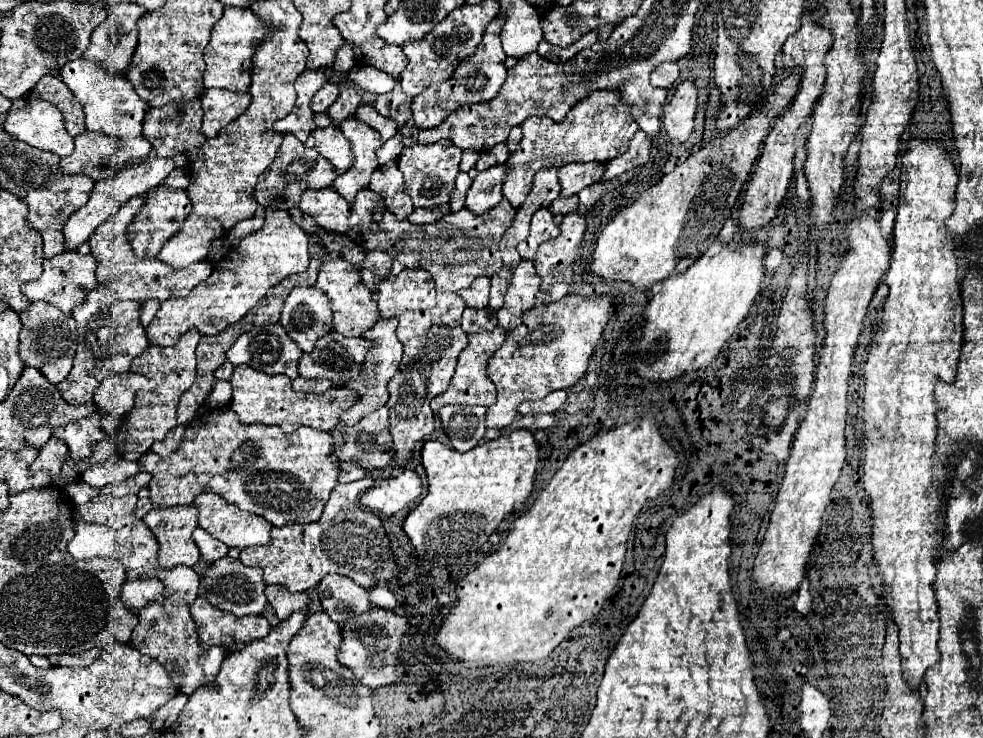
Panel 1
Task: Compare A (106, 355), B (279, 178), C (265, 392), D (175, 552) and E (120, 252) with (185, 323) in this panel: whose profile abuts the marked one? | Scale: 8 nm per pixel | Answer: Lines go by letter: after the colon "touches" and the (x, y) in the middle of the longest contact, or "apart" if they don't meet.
A: touches (147, 337)
B: touches (276, 209)
C: apart
D: apart
E: touches (191, 289)

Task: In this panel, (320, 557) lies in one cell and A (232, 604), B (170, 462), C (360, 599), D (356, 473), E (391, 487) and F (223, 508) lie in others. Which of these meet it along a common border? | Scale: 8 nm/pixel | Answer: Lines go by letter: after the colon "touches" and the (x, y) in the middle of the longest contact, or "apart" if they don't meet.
A: touches (254, 566)
B: touches (320, 514)
C: touches (340, 575)
D: touches (353, 481)
E: touches (364, 492)
F: touches (260, 545)

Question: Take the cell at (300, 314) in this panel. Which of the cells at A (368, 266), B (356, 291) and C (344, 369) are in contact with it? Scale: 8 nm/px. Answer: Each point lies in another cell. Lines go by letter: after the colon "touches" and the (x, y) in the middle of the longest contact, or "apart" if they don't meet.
A: apart
B: touches (329, 304)
C: touches (316, 342)

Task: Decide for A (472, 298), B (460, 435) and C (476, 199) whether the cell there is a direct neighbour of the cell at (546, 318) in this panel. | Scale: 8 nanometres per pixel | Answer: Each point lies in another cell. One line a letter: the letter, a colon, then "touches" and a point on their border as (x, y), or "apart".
A: apart
B: touches (485, 417)
C: apart

